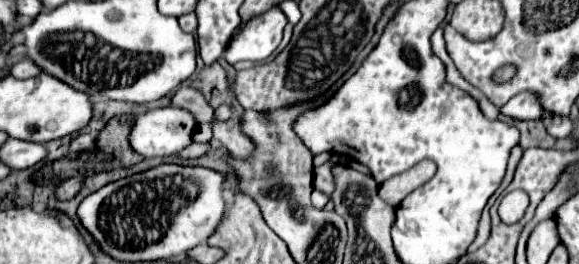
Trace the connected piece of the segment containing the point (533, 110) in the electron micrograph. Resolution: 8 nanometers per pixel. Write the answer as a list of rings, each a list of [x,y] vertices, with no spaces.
[[[524,91],[520,95],[514,95],[500,111],[514,119],[538,119],[542,117],[544,107],[540,107],[540,99],[536,99],[532,91]]]

